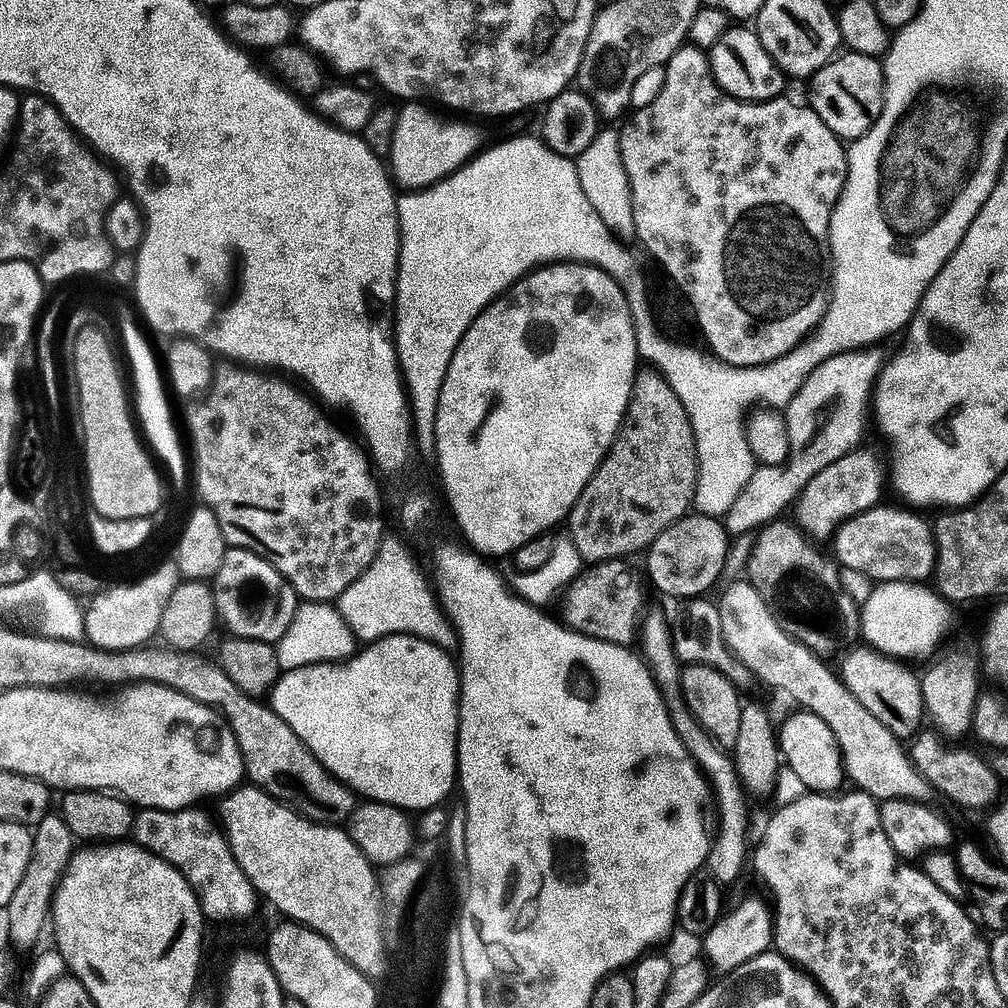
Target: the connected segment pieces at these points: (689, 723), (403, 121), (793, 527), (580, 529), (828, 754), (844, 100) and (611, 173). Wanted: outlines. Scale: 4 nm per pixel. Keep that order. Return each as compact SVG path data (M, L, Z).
M649 613L645 617L644 623L641 625L640 644L641 646L643 644L643 651L641 650L643 659L668 704L675 732L679 734L679 738L686 746L687 752L691 754L692 760L708 779L713 792L714 804L717 804L719 810L720 826L718 836L715 835L712 848L708 853L706 866L713 875L711 876L713 883L721 888L728 888L728 886L737 882L742 874L744 864L746 868L750 852L750 846L749 848L747 846L748 808L746 800L748 801L748 798L738 775L735 759L715 740L710 738L702 730L699 722L690 714L680 687L682 663L676 655L674 632L673 629L670 630L667 620L660 613Z
M408 102L399 109L390 157L390 176L401 189L423 190L432 188L447 176L476 159L481 151L480 136L466 124L443 120L431 112L431 107L420 102Z
M780 518L767 524L755 537L753 553L750 554L747 579L762 594L766 606L774 614L782 630L790 638L797 640L802 646L808 647L814 655L821 658L839 657L840 648L849 647L848 640L859 641L862 636L862 608L843 588L841 569L837 561L824 552L819 552L817 545L795 523Z
M656 370L648 371L652 372L641 371L637 375L628 412L624 415L624 425L616 435L608 457L600 464L566 521L567 535L574 546L578 546L578 554L588 566L624 560L635 552L647 553L663 532L670 530L670 526L693 511L696 502L700 456L696 453L696 435L692 423L682 402L663 375Z
M807 710L790 717L778 730L781 757L786 766L793 770L803 782L806 790L815 795L839 793L847 781L844 759L833 730L822 720Z
M851 50L841 53L812 77L808 86L810 87L808 106L815 110L831 132L841 140L845 142L860 140L876 123L875 118L883 115L886 87L884 69L883 63L877 57Z
M601 131L590 148L577 157L574 163L582 182L582 190L586 190L586 198L590 198L590 202L598 210L598 218L602 218L604 225L615 236L632 238L636 234L636 223L632 217L632 187L622 158L620 138L619 131Z

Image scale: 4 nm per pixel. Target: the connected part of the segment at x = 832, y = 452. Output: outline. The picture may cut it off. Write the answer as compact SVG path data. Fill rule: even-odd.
M876 348L860 349L828 359L822 366L816 368L814 374L803 384L802 390L785 407L784 417L791 445L798 448L798 446L806 446L814 441L812 457L809 458L808 464L785 465L786 472L796 472L796 476L816 478L828 466L848 456L863 443L861 440L866 422L868 420L869 423L870 420L876 382L886 362L885 356L883 357L879 352L880 350Z

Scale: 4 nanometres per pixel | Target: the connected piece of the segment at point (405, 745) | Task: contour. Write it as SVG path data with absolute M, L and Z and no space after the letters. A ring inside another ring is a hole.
M390 636L376 643L369 643L352 659L341 663L310 665L308 668L285 671L273 686L270 693L270 706L302 738L302 742L318 758L318 762L330 775L336 776L353 792L369 801L390 804L403 810L413 808L416 814L423 814L428 809L439 808L444 799L451 794L458 784L458 765L456 763L456 743L460 741L460 668L457 661L447 651L430 641L414 636Z

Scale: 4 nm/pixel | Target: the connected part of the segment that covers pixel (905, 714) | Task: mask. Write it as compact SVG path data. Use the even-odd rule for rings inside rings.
M867 646L856 647L847 653L848 657L843 657L844 665L838 668L840 679L850 694L858 698L862 706L866 706L866 710L870 710L870 714L882 722L882 726L886 726L886 730L899 736L901 741L911 741L926 724L921 677L915 676L907 663L883 656L881 652Z

